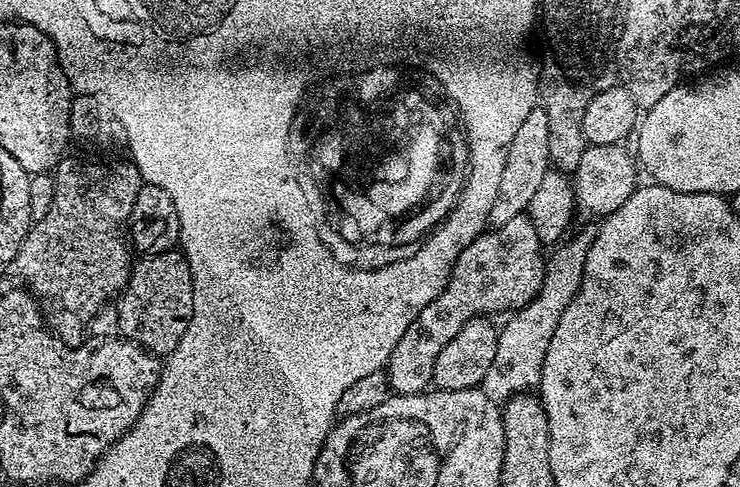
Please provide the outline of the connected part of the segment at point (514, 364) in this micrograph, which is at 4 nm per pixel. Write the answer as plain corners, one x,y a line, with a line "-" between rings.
589,231
578,233
573,240
565,239
555,249
557,252
547,257
544,266
544,281
536,297
525,308
513,311
505,319
509,320
505,322
504,328
502,324
499,329
498,346
500,349
495,352
494,366
486,370
486,378
482,385
482,390
488,400
506,402
511,396
527,393
539,385
550,338
554,338
554,330
566,306
570,306
570,302
580,289
582,274
586,266
586,254
592,245
592,237
593,233

